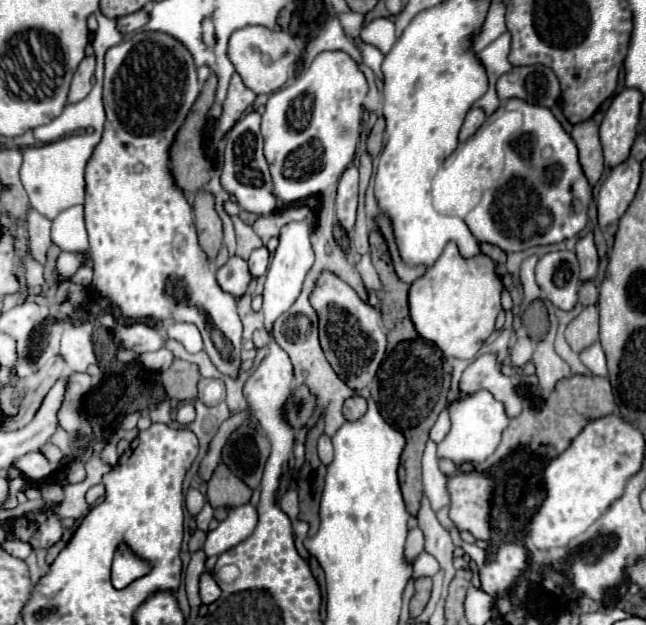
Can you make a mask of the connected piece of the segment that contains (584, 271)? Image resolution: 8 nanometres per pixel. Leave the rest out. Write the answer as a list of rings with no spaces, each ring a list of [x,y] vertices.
[[[587,233],[585,237],[581,237],[577,241],[575,253],[577,253],[579,265],[581,265],[581,281],[595,277],[597,265],[599,265],[599,257],[597,257],[597,247],[595,247],[593,233]]]

